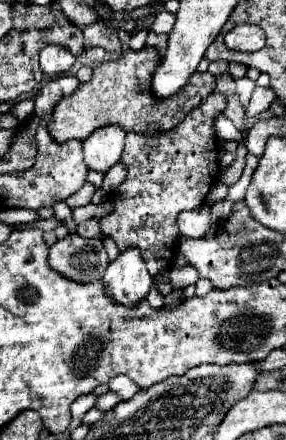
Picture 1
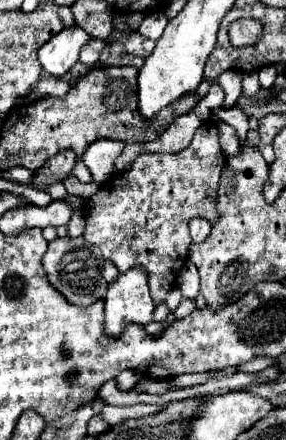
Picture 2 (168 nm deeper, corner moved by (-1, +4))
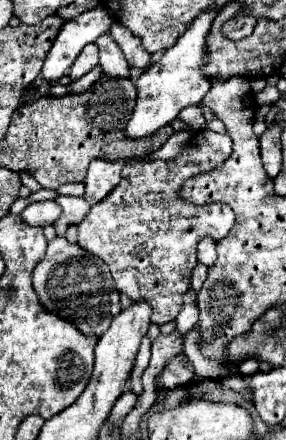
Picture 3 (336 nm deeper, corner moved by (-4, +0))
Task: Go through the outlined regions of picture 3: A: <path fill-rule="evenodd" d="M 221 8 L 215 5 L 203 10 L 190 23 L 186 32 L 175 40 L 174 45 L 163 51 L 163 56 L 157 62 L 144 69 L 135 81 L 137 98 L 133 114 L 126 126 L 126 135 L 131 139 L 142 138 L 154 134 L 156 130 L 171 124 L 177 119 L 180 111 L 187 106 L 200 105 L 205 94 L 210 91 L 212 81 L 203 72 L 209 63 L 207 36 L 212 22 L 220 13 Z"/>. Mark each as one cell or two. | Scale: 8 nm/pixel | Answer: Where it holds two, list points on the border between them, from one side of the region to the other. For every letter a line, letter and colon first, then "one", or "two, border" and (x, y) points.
A: one

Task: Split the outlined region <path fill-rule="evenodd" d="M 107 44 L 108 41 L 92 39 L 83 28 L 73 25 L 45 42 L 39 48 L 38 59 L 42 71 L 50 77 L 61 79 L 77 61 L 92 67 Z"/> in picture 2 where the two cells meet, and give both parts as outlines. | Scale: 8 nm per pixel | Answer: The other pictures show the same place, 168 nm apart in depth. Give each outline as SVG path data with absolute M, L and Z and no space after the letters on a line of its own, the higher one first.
M78 25L53 35L38 51L42 71L61 79L79 61L81 48L89 40L92 40L91 36Z
M101 39L89 40L89 43L85 43L84 47L81 48L78 62L92 67L99 60L99 54L107 44L108 41Z

